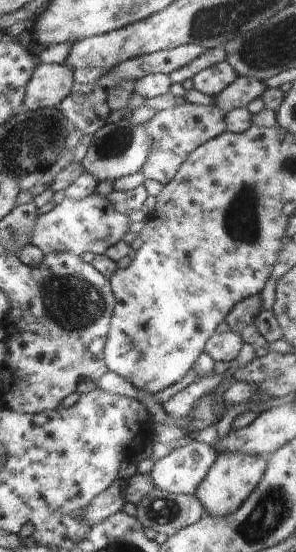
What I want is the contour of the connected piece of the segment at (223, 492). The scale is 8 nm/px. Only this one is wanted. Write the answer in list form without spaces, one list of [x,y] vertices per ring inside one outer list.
[[[236,451],[218,452],[216,461],[212,463],[212,467],[195,493],[198,501],[202,503],[202,507],[206,509],[206,514],[210,517],[232,515],[248,499],[248,495],[254,491],[254,487],[262,481],[266,467],[265,461],[265,457],[258,455],[248,455]]]

